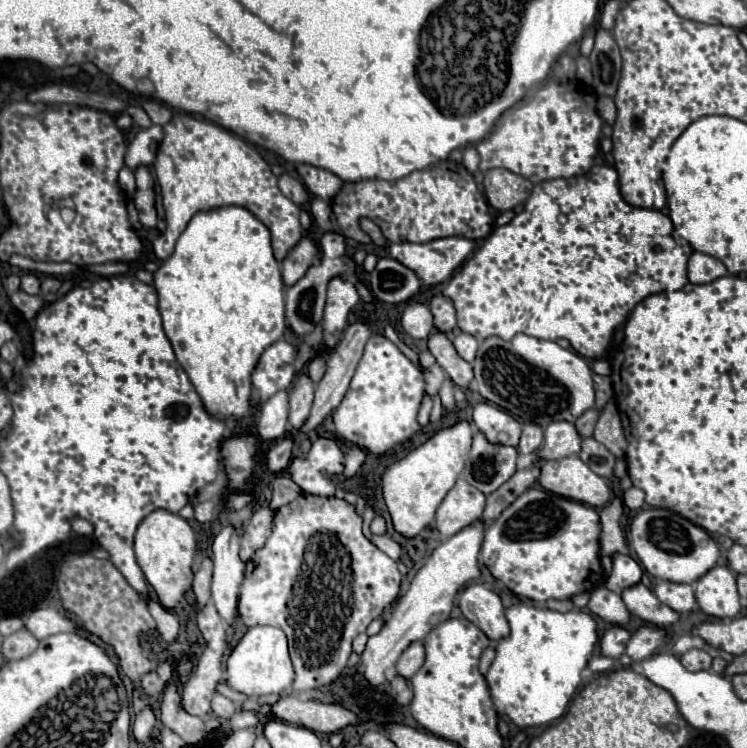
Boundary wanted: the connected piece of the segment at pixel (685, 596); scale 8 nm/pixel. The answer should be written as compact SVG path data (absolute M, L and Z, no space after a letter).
M657 582L653 588L655 596L673 608L679 614L689 612L695 606L695 594L689 584L677 584L677 582Z

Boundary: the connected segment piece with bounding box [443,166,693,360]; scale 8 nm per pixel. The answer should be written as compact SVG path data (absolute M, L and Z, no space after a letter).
M593 166L583 176L557 178L557 180L539 182L533 188L533 192L531 192L529 200L525 202L523 210L509 224L497 226L481 242L481 246L475 250L475 254L453 274L453 278L449 280L449 284L443 290L443 294L453 300L453 306L457 310L457 326L463 332L475 336L479 342L483 342L489 336L499 336L499 338L511 340L519 332L529 334L529 336L535 336L535 338L541 338L541 340L567 338L577 354L581 354L583 358L595 360L609 346L609 340L611 340L613 330L629 318L629 314L633 312L633 306L637 306L637 302L641 302L641 298L647 298L649 294L657 294L661 290L681 290L689 282L687 280L687 260L693 254L693 248L685 240L679 240L677 242L671 236L671 232L673 232L673 222L671 222L669 216L661 214L659 210L645 210L645 208L631 206L631 204L627 204L623 200L623 196L621 196L621 184L619 184L619 174L617 174L615 168L611 168L611 166Z

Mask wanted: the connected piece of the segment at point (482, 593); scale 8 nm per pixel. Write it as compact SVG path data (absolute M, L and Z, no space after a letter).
M469 584L463 588L459 596L459 610L469 622L481 628L489 640L501 640L509 634L501 598L483 584Z

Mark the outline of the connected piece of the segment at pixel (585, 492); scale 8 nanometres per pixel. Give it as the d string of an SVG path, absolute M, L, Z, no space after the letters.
M567 456L561 460L545 460L541 464L539 484L559 496L603 508L611 497L605 480L597 476L579 456Z

